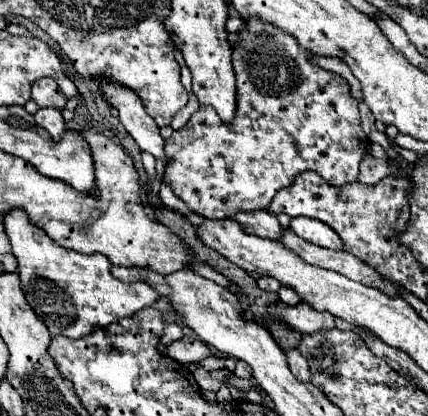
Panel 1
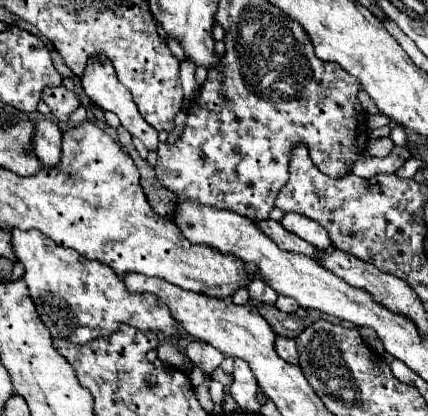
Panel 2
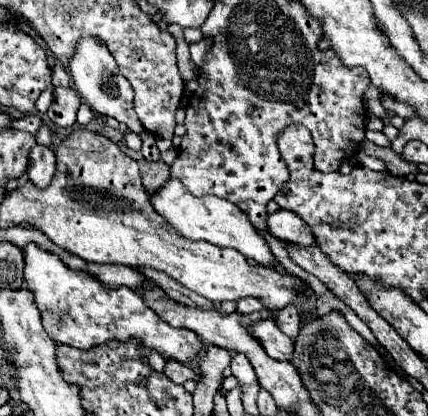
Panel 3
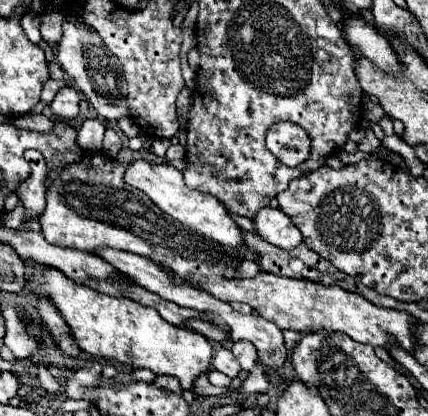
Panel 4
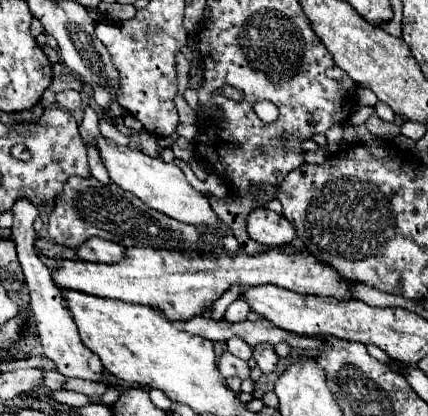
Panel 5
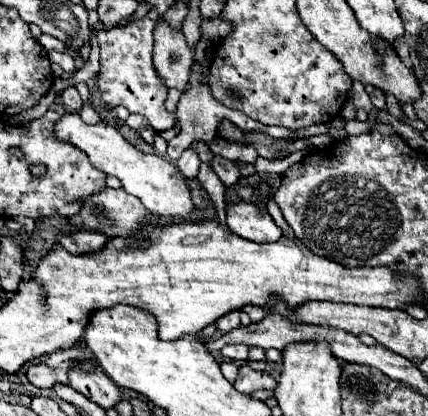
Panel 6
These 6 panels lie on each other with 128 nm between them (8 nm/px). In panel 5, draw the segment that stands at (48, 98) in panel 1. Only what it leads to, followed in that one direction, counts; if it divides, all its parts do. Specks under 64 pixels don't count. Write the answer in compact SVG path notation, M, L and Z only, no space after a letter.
M66 90L66 92L56 94L56 102L58 102L58 106L64 108L64 110L76 110L76 108L80 108L80 104L82 104L80 92L76 92L76 90Z

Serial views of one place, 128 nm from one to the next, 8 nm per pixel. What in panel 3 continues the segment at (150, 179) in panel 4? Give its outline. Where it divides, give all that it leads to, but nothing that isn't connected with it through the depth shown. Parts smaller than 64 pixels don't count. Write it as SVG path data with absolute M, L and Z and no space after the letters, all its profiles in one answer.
M168 178L156 192L150 194L150 202L156 208L156 212L160 212L160 216L164 216L188 240L206 240L220 248L234 248L234 250L242 252L246 258L252 258L262 266L276 264L264 238L256 232L256 228L252 224L248 224L248 218L244 216L244 212L236 210L236 206L228 204L228 200L220 200L216 196L196 198L184 188L184 184L180 180Z

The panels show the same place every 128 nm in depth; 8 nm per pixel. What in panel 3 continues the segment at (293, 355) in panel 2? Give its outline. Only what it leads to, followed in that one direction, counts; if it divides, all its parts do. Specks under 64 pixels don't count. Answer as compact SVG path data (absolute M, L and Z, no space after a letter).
M262 318L254 322L250 328L250 334L262 344L266 354L272 356L274 360L292 360L294 342L278 330L272 318Z

